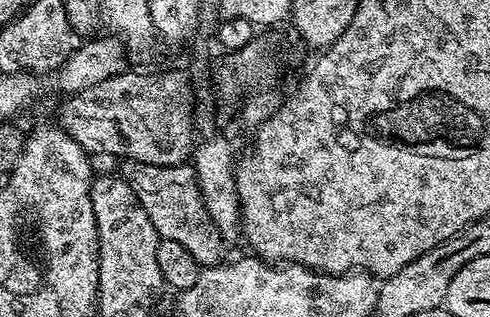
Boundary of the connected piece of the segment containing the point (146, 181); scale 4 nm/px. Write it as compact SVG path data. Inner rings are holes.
M134 161L124 164L122 178L131 184L137 201L141 201L141 209L149 213L149 221L153 221L153 229L157 229L159 238L178 241L183 248L189 249L189 253L193 253L193 257L199 262L200 268L220 266L224 262L225 236L215 227L206 212L193 167L166 167Z

